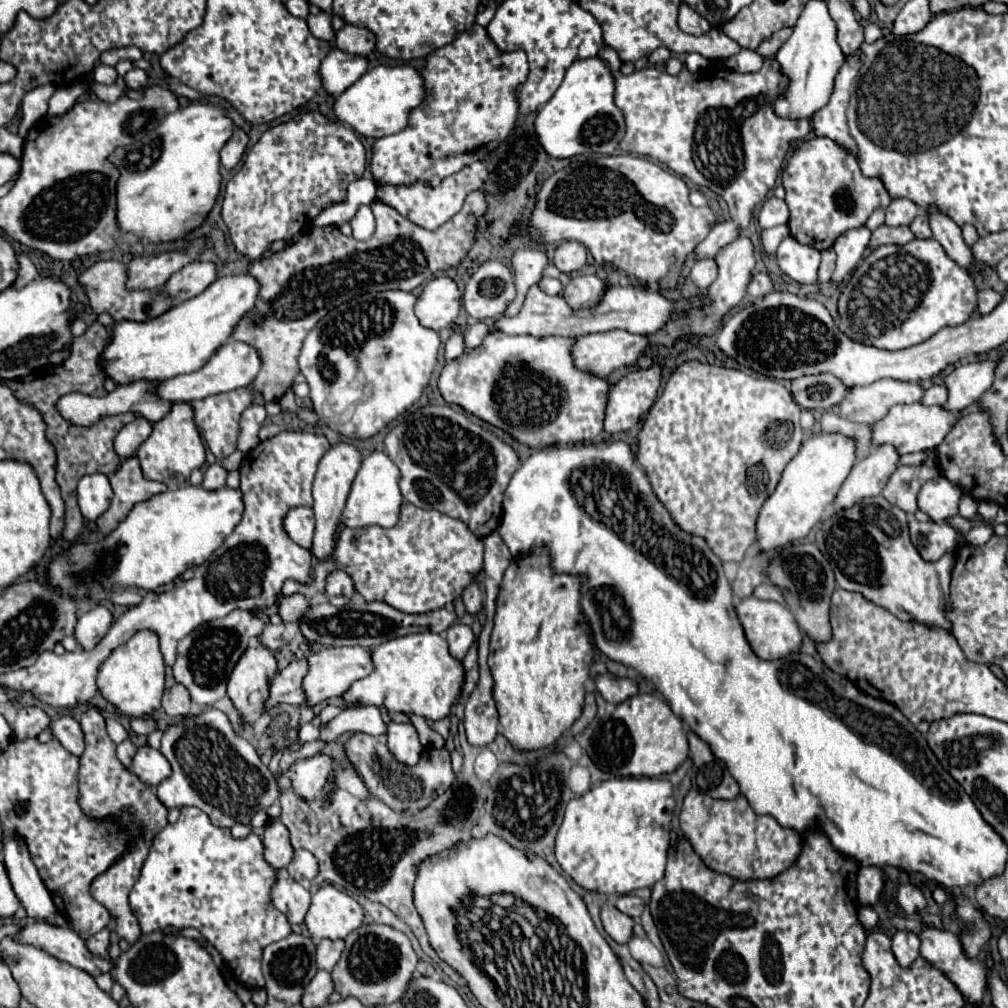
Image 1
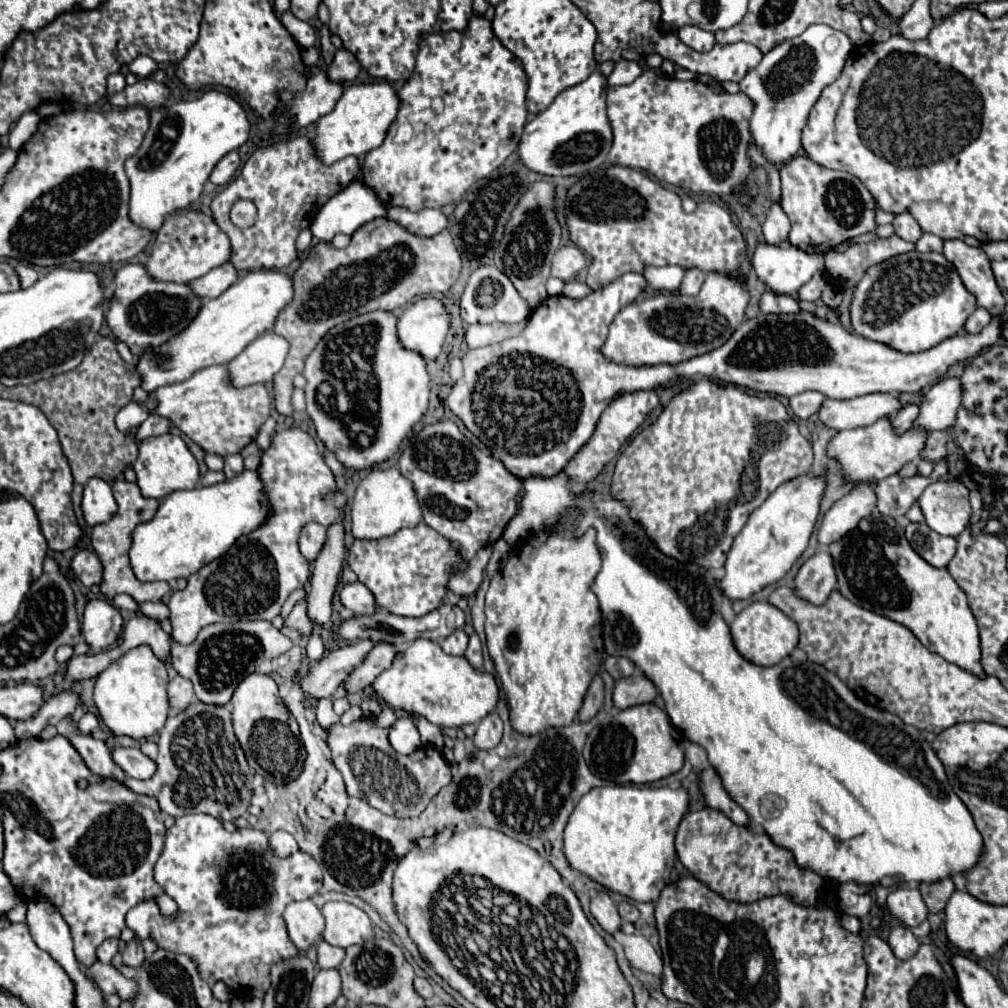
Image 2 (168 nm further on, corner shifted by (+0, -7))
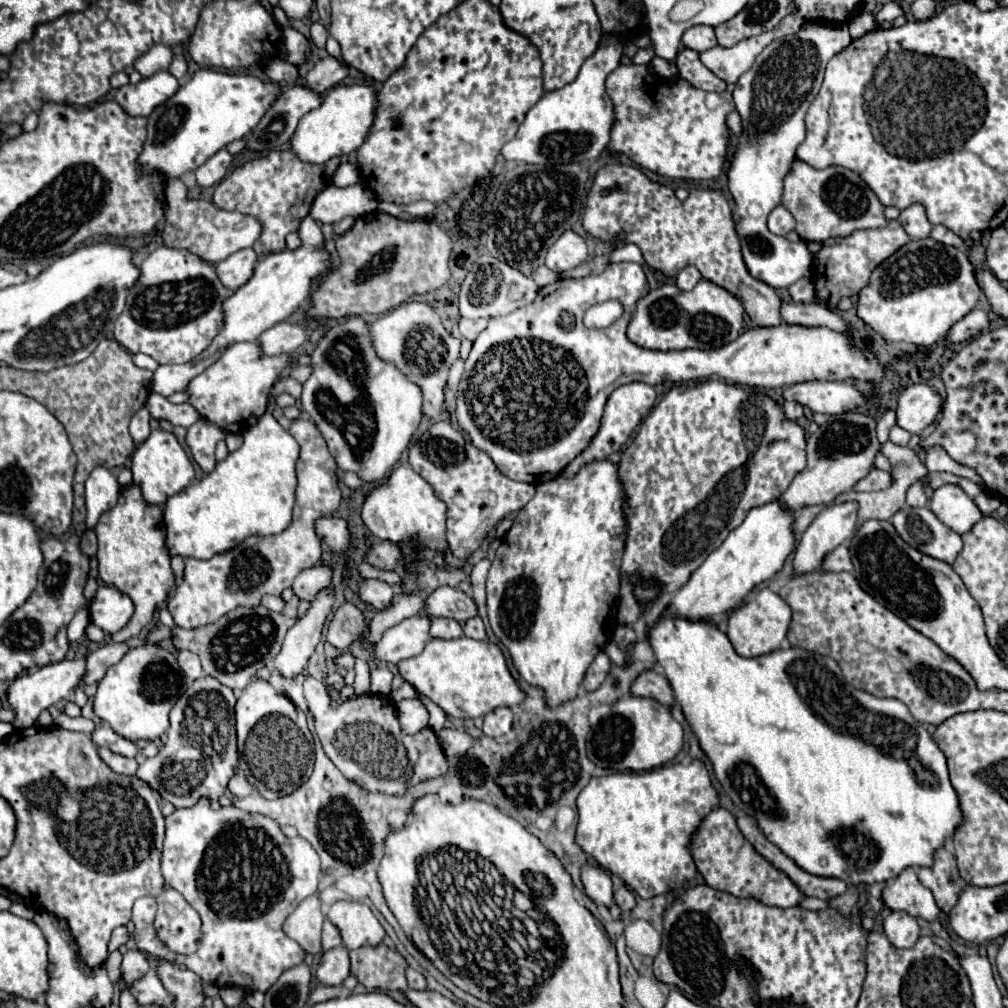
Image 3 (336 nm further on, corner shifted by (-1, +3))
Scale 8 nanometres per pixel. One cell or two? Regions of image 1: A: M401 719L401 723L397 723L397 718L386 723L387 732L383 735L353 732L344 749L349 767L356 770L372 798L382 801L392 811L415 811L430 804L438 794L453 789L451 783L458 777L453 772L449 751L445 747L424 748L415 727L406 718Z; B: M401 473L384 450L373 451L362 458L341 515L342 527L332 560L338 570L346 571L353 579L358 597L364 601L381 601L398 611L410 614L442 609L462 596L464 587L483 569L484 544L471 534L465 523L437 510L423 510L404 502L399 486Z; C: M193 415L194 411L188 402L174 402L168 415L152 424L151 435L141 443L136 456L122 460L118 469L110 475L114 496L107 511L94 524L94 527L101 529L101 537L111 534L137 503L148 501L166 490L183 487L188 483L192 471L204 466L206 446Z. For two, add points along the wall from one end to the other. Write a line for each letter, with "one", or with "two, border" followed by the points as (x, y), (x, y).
A: two, border (386, 734), (388, 750), (400, 762), (407, 765), (416, 763), (420, 752), (424, 748)
B: two, border (404, 502), (400, 506), (398, 520), (393, 526), (372, 524), (342, 527)
C: two, border (136, 455), (142, 474), (146, 478), (158, 480), (168, 489)

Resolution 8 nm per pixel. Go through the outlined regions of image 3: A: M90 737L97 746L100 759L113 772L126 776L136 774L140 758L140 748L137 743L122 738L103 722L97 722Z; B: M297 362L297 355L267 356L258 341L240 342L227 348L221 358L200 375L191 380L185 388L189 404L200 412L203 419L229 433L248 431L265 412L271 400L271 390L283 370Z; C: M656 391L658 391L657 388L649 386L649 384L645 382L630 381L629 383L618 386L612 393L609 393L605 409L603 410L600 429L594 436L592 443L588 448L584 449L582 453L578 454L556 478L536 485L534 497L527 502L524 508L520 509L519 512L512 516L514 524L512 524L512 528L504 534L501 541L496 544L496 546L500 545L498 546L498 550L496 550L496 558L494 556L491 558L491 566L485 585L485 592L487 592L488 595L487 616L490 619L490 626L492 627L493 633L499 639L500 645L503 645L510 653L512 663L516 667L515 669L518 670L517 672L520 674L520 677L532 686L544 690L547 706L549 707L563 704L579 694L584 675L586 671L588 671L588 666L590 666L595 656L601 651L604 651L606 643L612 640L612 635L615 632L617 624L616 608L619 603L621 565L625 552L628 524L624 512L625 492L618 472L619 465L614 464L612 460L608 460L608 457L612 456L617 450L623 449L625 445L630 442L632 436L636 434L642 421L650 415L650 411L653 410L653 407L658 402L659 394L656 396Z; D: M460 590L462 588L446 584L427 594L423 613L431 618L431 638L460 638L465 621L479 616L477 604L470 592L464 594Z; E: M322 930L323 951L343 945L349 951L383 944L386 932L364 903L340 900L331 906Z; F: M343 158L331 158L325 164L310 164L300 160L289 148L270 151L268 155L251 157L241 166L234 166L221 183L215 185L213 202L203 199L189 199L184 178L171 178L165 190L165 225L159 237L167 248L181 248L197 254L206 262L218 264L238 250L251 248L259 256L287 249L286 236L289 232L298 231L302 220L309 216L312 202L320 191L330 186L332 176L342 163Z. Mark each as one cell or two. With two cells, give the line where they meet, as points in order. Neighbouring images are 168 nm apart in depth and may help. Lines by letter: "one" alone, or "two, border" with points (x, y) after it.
A: two, border (97, 747), (104, 746), (115, 753), (128, 757), (136, 756), (138, 758)
B: one
C: two, border (607, 459), (598, 458), (587, 461), (570, 476), (565, 475), (562, 471)
D: two, border (431, 619), (439, 616), (451, 617), (462, 624)
E: two, border (328, 920), (338, 929), (343, 944)
F: two, border (213, 202), (222, 209), (254, 215), (260, 221), (262, 230), (253, 246)

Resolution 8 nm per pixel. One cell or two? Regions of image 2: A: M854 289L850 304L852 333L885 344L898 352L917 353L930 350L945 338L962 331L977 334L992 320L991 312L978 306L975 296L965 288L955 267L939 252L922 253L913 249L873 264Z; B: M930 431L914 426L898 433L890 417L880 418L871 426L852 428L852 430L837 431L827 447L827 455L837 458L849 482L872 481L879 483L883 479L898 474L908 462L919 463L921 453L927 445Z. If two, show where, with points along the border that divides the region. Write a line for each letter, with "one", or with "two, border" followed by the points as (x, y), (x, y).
A: two, border (978, 307), (966, 318), (964, 330)
B: one

